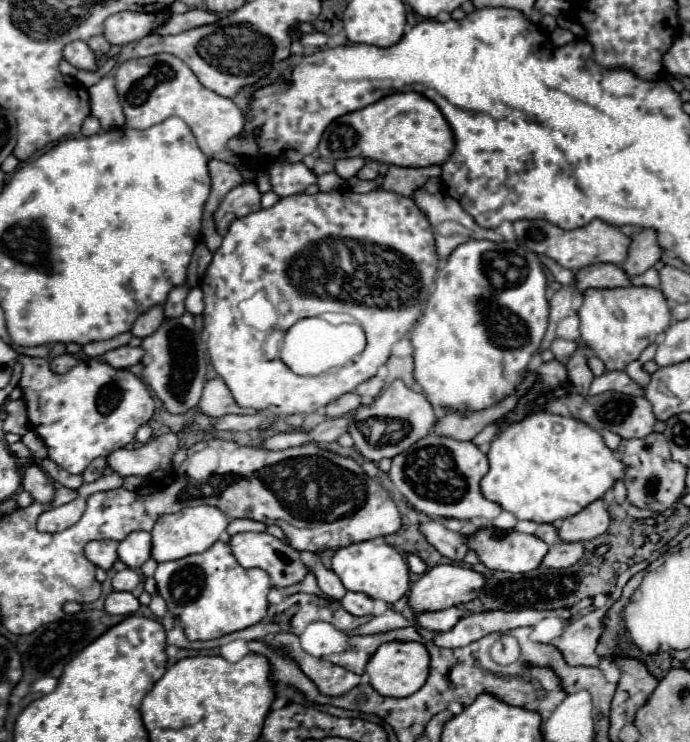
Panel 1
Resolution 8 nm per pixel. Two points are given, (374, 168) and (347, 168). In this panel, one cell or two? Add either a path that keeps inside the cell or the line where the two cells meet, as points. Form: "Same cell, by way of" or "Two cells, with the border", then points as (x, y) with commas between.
Two cells, with the border (357, 176), (357, 174), (360, 172), (360, 169), (362, 169), (362, 167), (364, 167), (364, 165), (366, 164), (366, 160)

